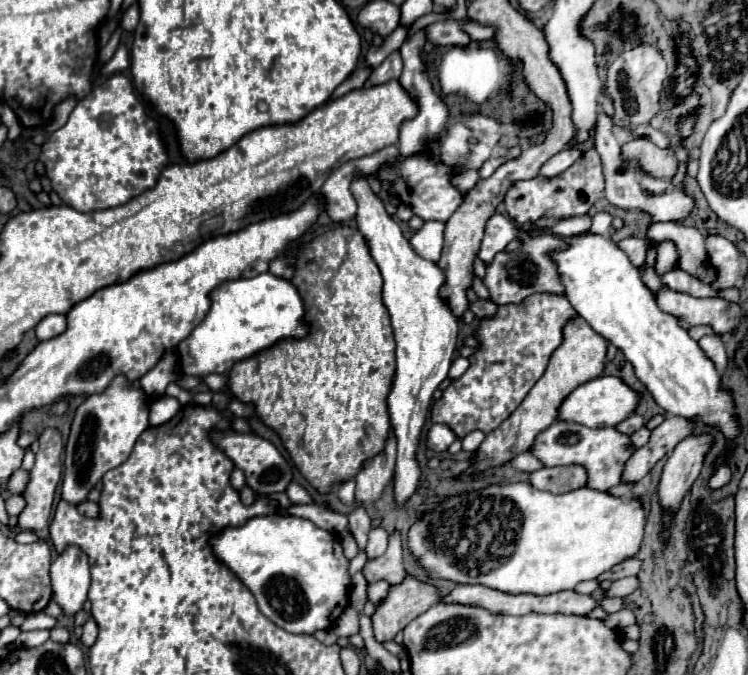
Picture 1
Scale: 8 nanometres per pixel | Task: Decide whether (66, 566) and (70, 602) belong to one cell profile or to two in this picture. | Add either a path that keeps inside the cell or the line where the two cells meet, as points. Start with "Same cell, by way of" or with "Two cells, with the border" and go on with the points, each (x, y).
Same cell, by way of (68, 602)

